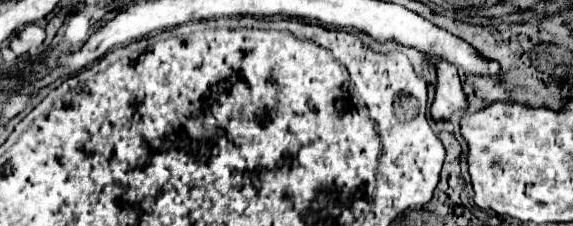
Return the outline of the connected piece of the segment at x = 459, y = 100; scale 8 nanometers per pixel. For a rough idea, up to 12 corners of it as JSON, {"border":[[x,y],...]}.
{"border":[[445,59],[437,71],[431,117],[439,121],[465,111],[457,67]]}

